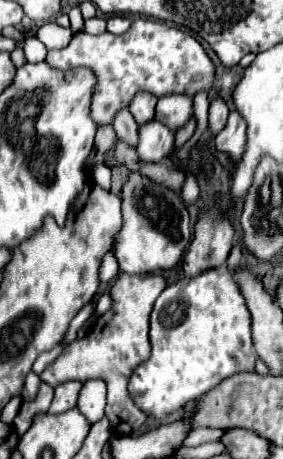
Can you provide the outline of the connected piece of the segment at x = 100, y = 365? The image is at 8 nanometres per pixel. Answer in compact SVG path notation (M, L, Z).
M121 274L113 286L113 306L109 312L99 316L93 326L89 328L87 336L81 340L75 340L69 344L63 354L59 354L43 372L41 382L55 386L57 382L67 380L91 380L99 378L107 384L107 406L105 416L111 422L111 430L115 434L131 434L141 428L141 424L147 420L147 414L143 414L131 398L127 398L127 382L131 376L131 370L147 360L151 346L149 346L149 314L153 310L153 304L157 296L165 290L165 278L163 276L129 276Z

